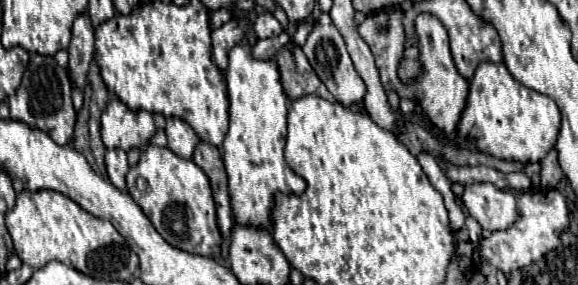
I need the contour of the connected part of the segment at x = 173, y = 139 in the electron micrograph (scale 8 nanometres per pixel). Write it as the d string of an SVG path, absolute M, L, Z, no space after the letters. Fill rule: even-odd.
M169 117L165 135L167 135L167 149L171 149L175 155L179 155L183 159L191 159L193 149L199 143L199 137L185 121L181 121L177 117Z

